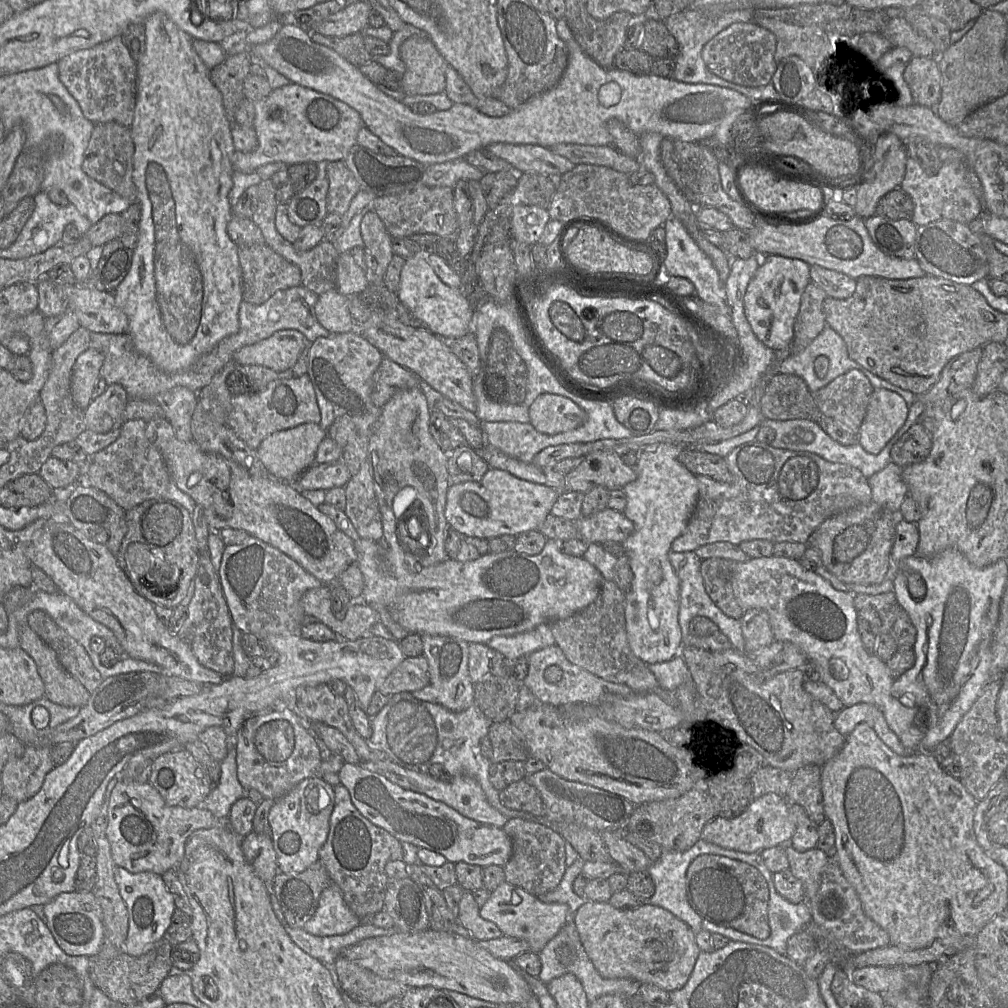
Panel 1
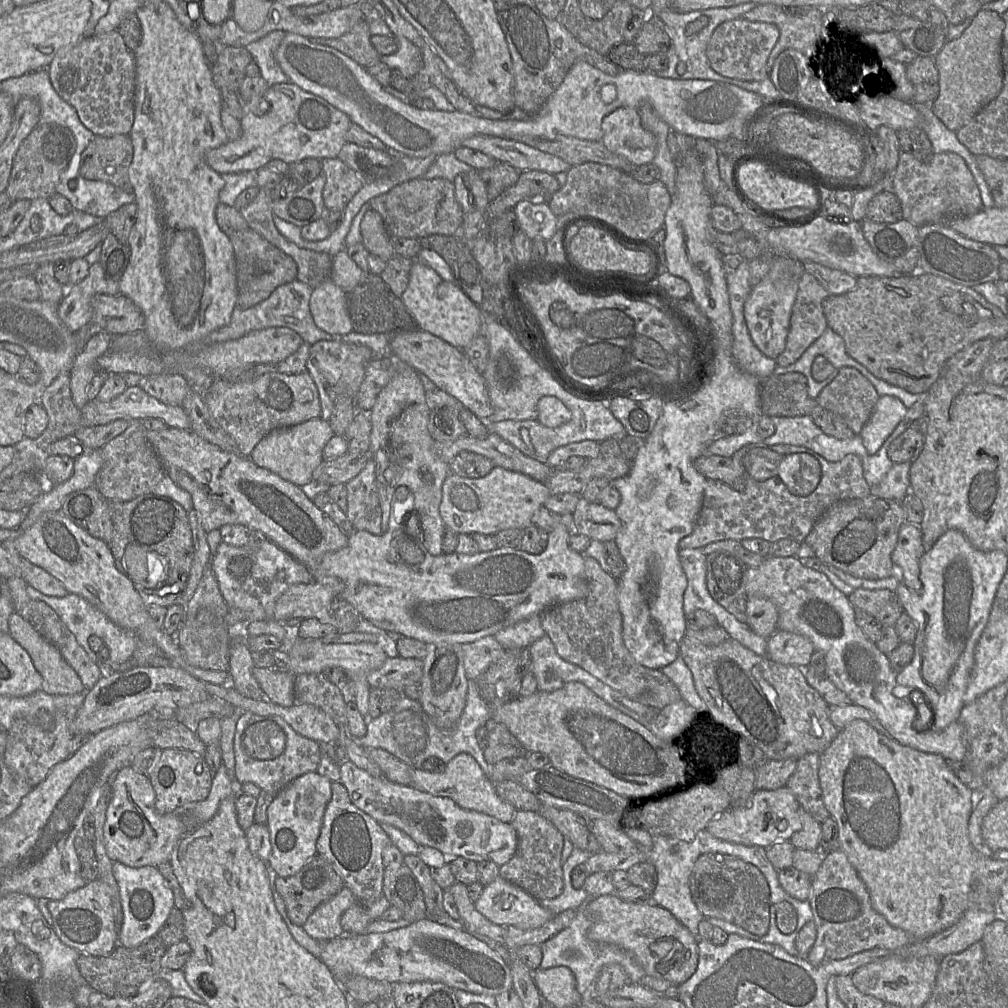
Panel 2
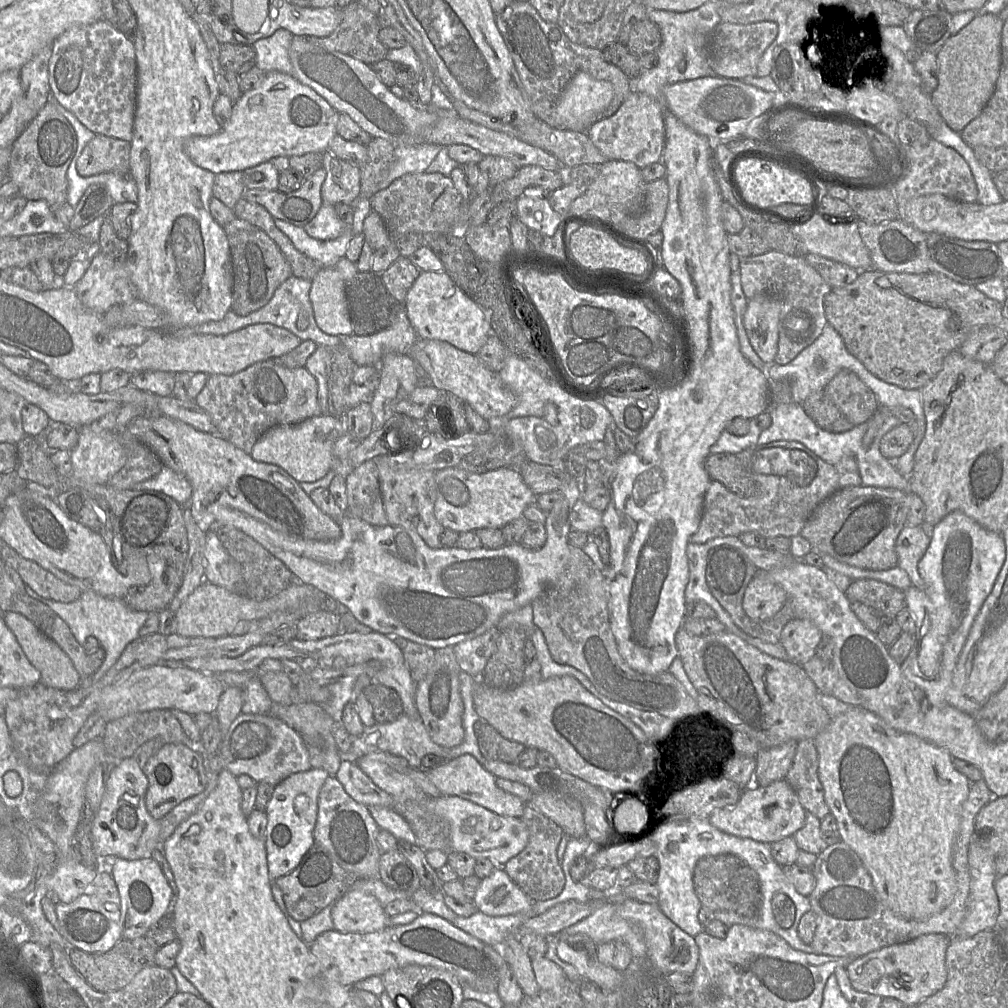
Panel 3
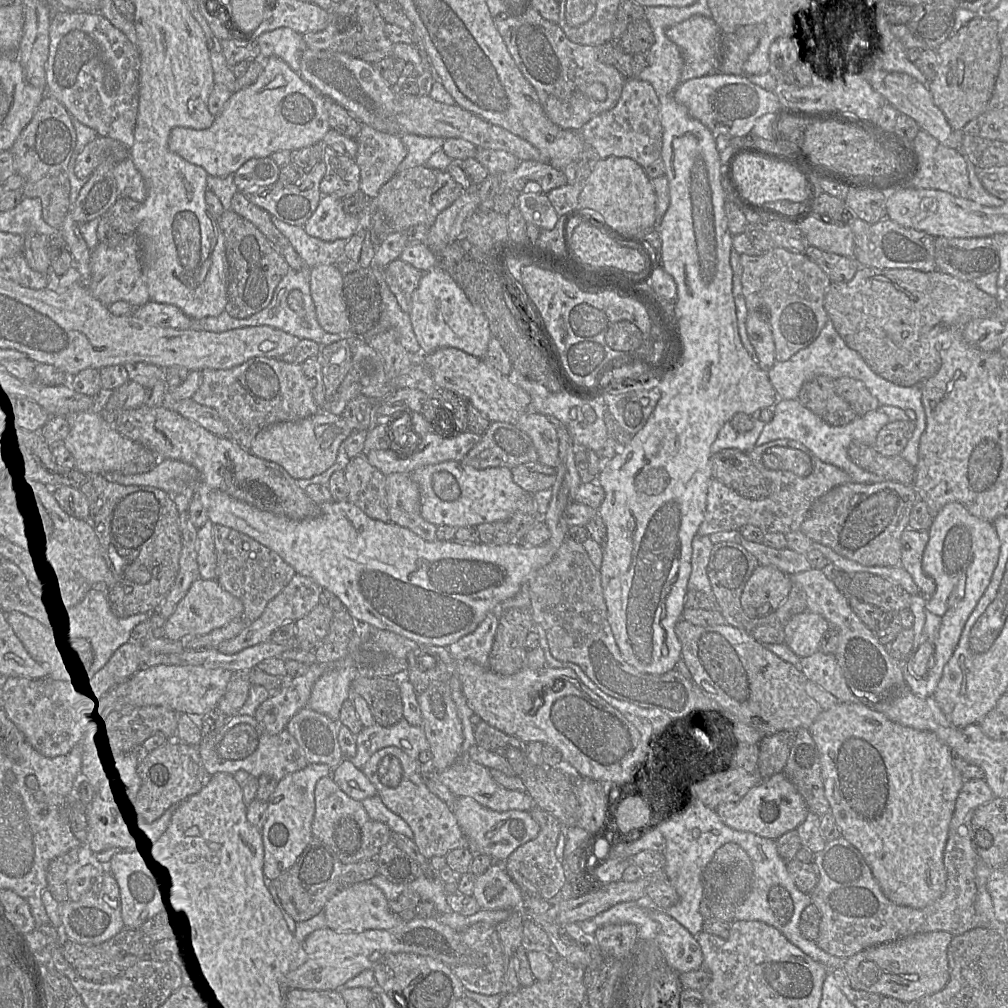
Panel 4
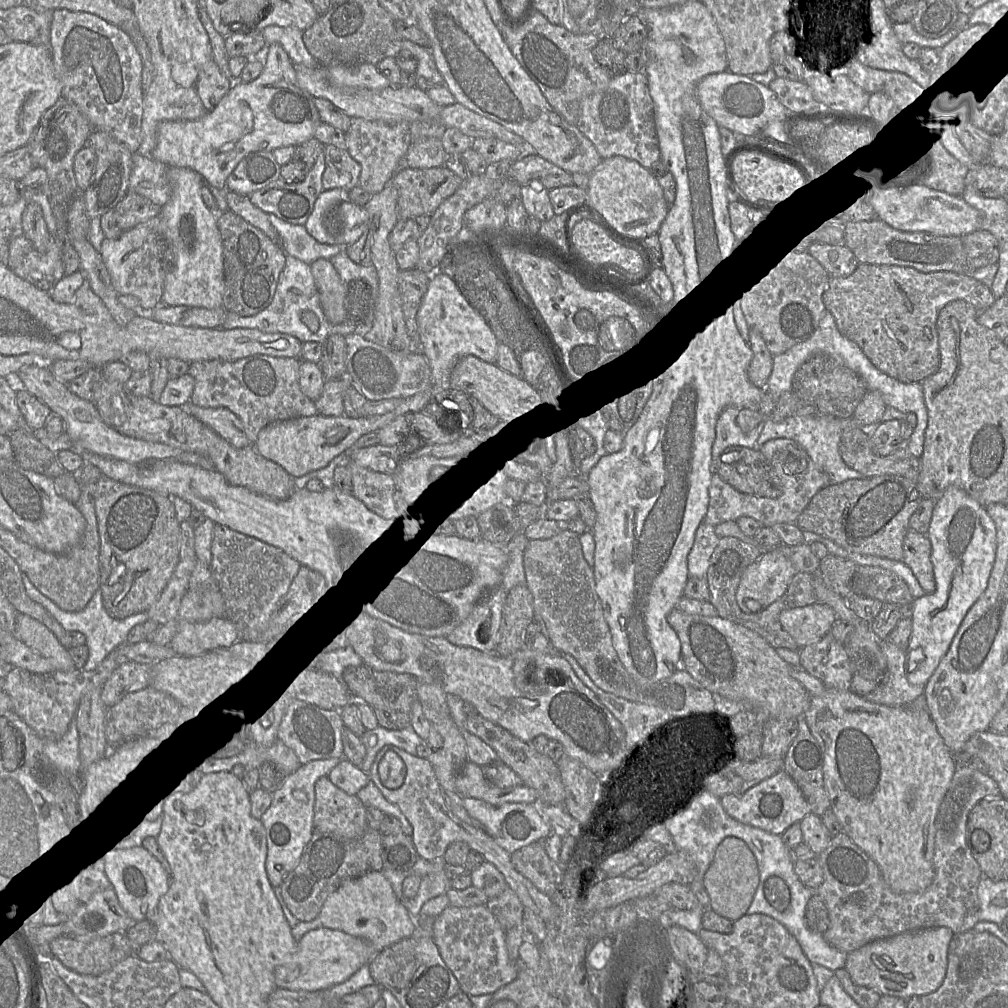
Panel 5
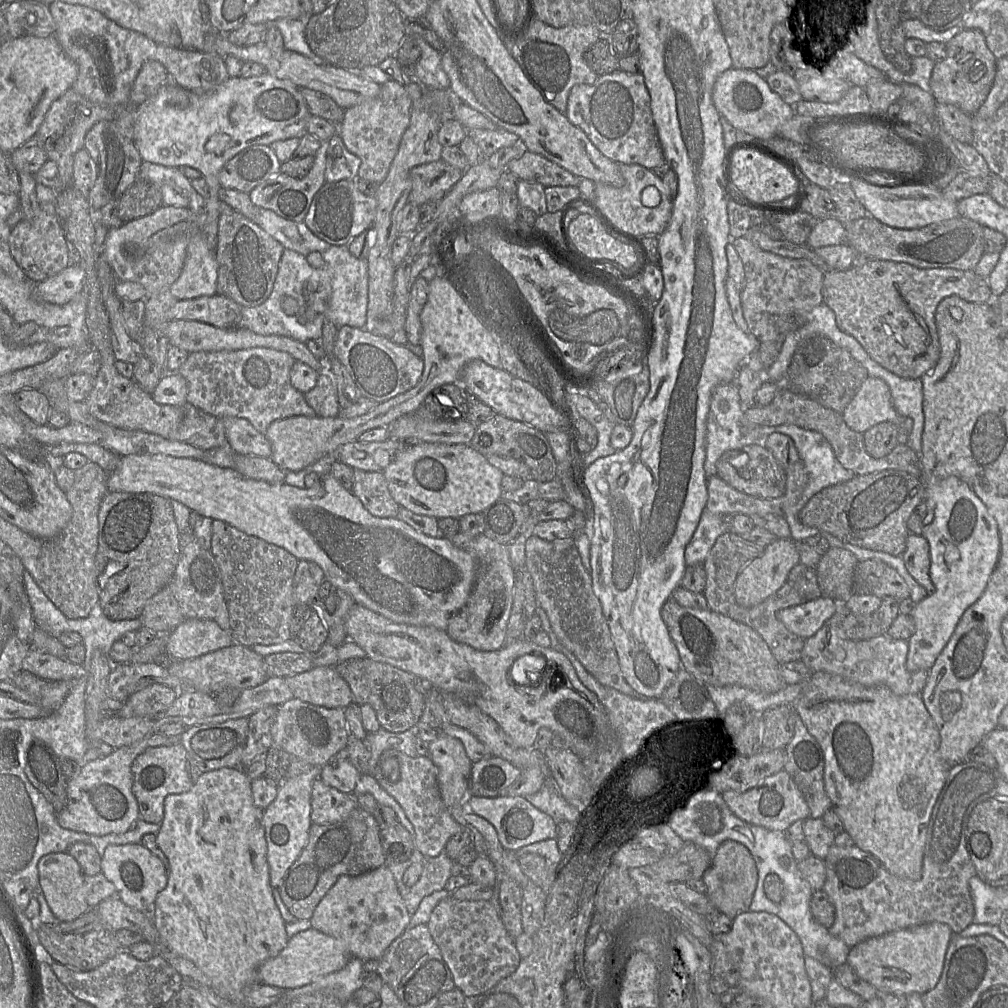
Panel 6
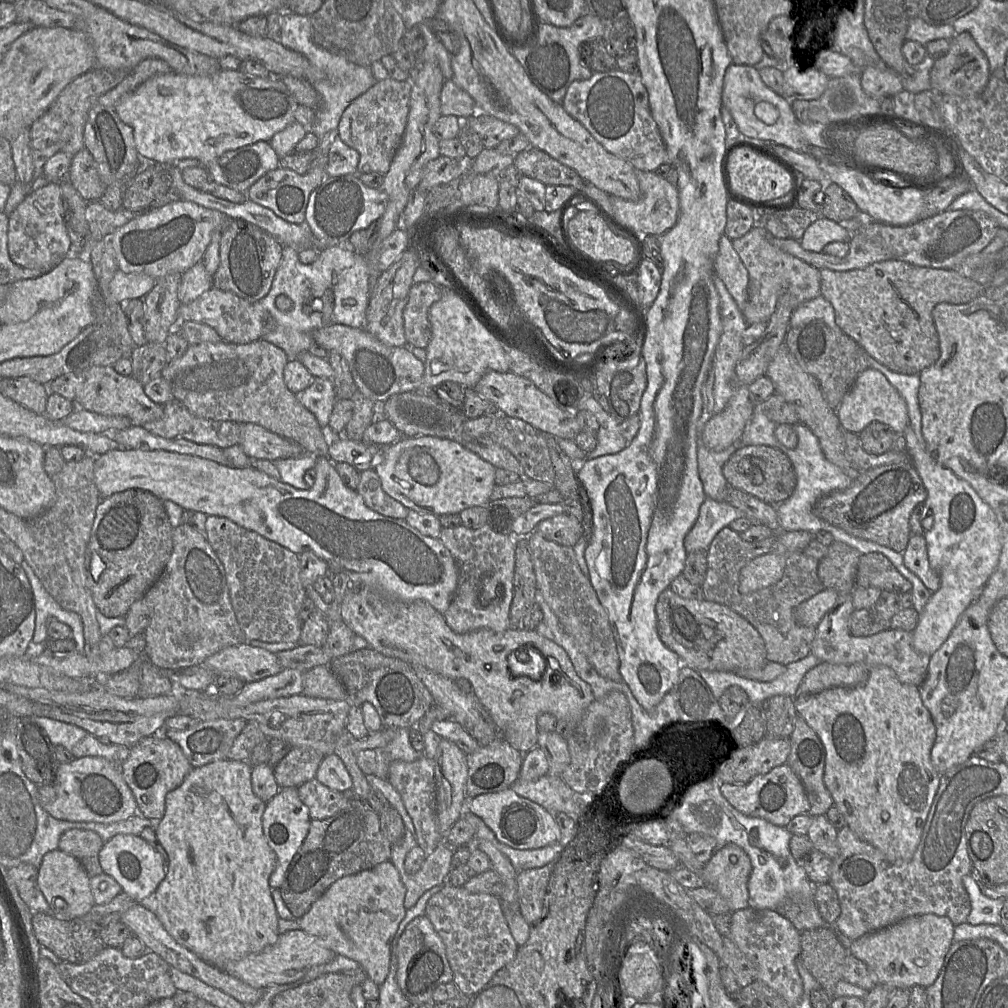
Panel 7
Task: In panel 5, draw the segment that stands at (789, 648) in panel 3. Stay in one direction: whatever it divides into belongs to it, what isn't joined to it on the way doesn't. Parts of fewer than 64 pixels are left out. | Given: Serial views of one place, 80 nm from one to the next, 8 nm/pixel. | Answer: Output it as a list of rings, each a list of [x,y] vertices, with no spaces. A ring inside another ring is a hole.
[[[822,603],[783,610],[779,615],[783,629],[797,643],[799,649],[820,641],[836,620],[834,610]]]

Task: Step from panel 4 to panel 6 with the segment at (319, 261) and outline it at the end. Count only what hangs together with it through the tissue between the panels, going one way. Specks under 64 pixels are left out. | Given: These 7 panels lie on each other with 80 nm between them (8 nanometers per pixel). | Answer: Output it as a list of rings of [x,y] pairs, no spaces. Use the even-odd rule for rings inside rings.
[[[260,208],[252,221],[277,240],[284,249],[296,251],[304,257],[311,252],[322,253],[331,247],[329,243],[315,236],[304,221],[296,223],[287,220],[272,210]]]

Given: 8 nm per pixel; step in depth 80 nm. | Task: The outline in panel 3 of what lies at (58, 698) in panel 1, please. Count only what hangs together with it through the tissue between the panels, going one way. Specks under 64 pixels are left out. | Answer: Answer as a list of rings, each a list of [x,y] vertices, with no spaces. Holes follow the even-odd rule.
[[[4,612],[2,618],[16,637],[29,662],[40,672],[40,682],[42,684],[63,691],[74,690],[81,685],[81,677],[69,657],[52,639],[40,631],[34,623],[15,612]]]

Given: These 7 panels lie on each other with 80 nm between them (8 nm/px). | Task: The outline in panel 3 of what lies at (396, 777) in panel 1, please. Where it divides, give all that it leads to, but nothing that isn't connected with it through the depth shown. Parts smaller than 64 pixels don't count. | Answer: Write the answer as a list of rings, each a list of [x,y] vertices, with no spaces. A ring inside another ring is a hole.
[[[462,754],[452,760],[442,761],[439,765],[425,770],[429,780],[443,796],[461,797],[500,816],[521,818],[523,814],[526,804],[519,797],[499,788],[495,783],[496,777],[470,754]]]

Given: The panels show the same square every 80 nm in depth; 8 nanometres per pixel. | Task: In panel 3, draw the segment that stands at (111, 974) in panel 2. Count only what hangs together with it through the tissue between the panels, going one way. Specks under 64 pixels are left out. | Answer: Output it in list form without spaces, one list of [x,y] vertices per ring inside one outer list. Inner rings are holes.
[[[150,938],[120,939],[110,950],[103,953],[88,953],[70,948],[68,955],[72,965],[95,990],[110,992],[122,989],[143,968],[156,965],[155,954],[159,946]]]

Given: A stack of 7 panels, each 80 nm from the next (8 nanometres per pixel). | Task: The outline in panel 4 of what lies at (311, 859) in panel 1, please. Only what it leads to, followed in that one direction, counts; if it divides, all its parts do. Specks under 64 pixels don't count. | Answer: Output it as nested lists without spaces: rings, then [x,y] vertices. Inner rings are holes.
[[[308,764],[304,769],[282,778],[268,800],[267,818],[262,828],[264,846],[263,873],[273,881],[290,869],[312,839],[315,813],[315,787],[319,779],[331,776],[326,764]]]

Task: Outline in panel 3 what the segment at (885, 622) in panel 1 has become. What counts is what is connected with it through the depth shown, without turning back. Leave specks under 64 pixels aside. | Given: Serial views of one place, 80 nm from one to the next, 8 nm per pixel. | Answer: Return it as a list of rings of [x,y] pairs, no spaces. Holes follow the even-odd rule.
[[[871,578],[851,581],[845,591],[850,602],[860,602],[876,609],[883,616],[896,617],[906,608],[903,590]]]

